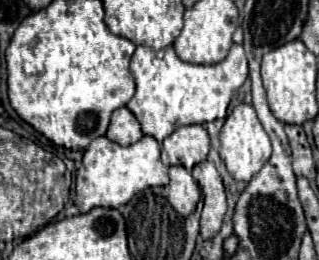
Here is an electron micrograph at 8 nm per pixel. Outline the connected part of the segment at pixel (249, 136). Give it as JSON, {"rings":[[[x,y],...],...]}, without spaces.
{"rings":[[[239,104],[233,108],[233,112],[227,116],[227,120],[221,128],[219,140],[221,140],[221,150],[219,150],[221,160],[227,162],[227,172],[235,180],[249,182],[253,178],[253,174],[257,174],[271,158],[271,140],[269,140],[267,132],[263,130],[251,104]]]}

